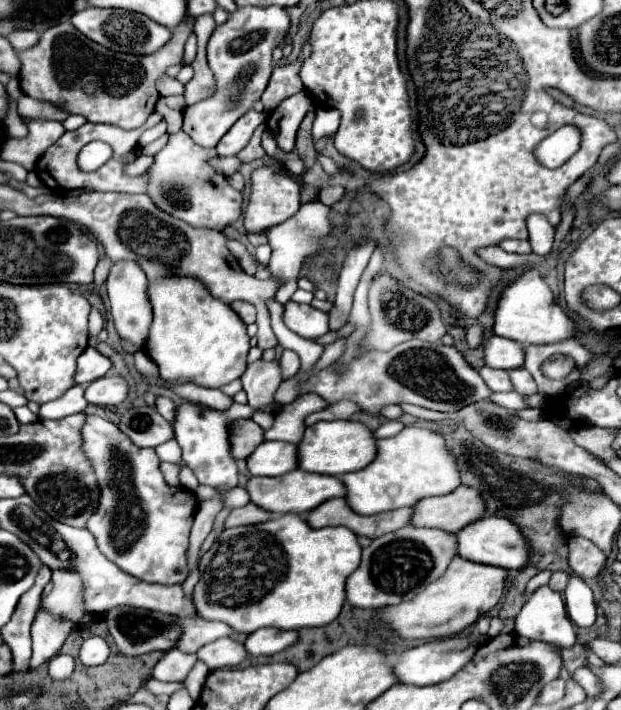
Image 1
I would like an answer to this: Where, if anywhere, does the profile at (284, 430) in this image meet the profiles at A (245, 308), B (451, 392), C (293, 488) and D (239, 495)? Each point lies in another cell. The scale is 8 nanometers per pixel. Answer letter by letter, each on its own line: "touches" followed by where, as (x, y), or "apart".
A: apart
B: touches (317, 394)
C: apart
D: apart

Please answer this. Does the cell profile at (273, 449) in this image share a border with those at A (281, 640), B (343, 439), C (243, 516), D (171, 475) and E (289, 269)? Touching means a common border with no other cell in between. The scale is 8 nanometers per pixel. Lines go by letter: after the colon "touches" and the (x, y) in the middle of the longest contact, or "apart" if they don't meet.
A: apart
B: touches (297, 456)
C: apart
D: apart
E: apart

